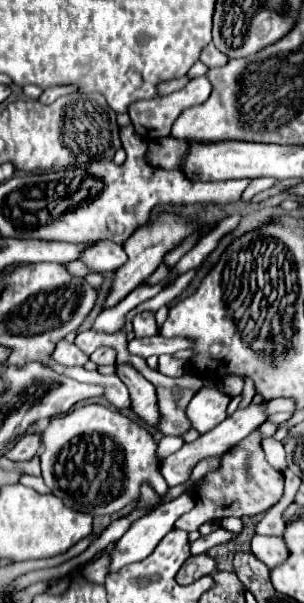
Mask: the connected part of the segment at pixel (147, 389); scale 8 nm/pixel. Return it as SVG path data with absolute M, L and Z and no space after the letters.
M119 364L117 366L117 376L129 388L133 412L141 420L145 420L149 426L153 426L153 428L159 430L161 412L159 412L159 406L157 406L155 386L149 380L145 380L133 366L127 366L127 364Z

